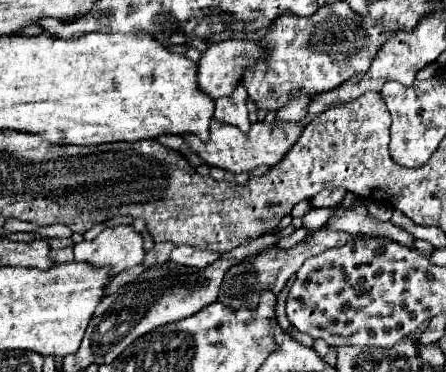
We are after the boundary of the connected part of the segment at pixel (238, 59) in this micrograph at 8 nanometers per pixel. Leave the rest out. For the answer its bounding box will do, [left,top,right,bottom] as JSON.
[196,41,262,99]

